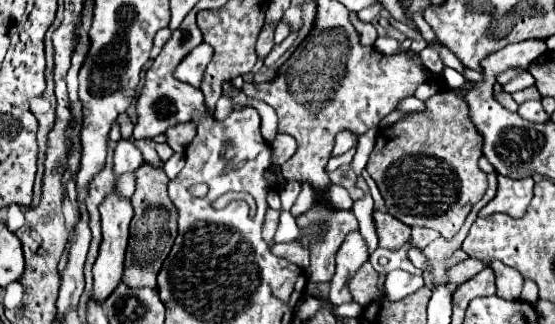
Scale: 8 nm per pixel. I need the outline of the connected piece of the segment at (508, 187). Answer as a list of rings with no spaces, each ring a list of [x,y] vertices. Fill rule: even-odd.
[[[499,175],[499,189],[497,189],[497,195],[495,199],[485,205],[481,209],[481,217],[483,215],[495,215],[495,213],[505,213],[509,217],[523,217],[531,199],[533,199],[533,179],[527,177],[527,179],[507,179],[507,177],[501,177]]]

